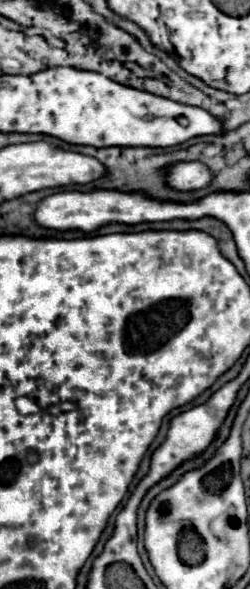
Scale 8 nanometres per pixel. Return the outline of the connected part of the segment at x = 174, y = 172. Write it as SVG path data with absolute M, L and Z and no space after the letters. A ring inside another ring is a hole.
M199 161L177 163L167 171L167 181L173 189L193 191L193 189L207 187L211 183L211 171L207 165Z

